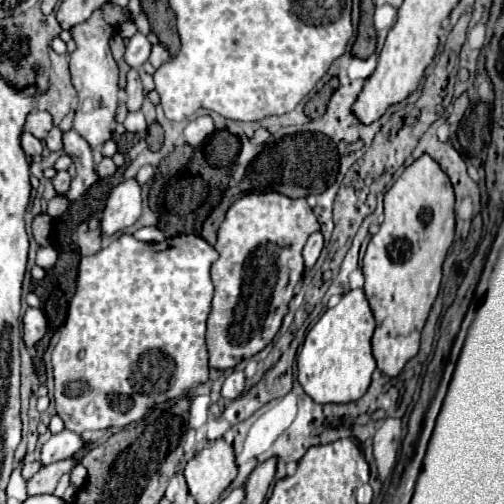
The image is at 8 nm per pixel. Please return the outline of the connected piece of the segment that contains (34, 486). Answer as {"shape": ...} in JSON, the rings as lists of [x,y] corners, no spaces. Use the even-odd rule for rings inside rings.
{"shape":[[[57,461],[51,465],[41,467],[29,481],[27,481],[27,495],[43,495],[43,493],[53,493],[57,487],[57,481],[61,479],[63,473],[73,469],[73,461]]]}

